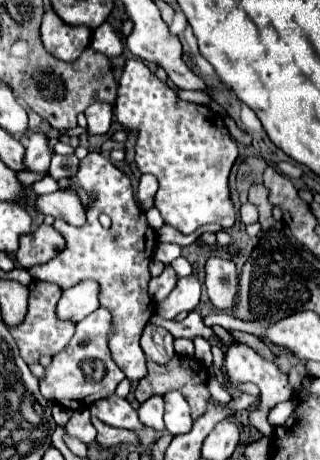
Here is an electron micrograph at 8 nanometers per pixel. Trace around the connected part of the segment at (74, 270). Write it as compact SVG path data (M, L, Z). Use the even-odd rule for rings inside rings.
M89 153L81 161L81 167L73 177L71 189L83 189L87 195L97 195L97 199L87 205L87 223L83 227L71 227L65 221L55 221L53 225L65 237L67 247L49 263L31 267L29 273L33 279L57 283L61 289L69 289L81 279L95 279L101 285L101 305L107 307L113 315L115 335L111 335L109 339L111 359L129 381L139 381L147 375L145 353L139 345L139 337L143 327L147 325L147 319L153 315L147 285L151 279L149 261L155 253L157 235L149 227L143 209L137 207L129 177L101 153ZM101 213L107 213L111 217L109 229L101 227Z

